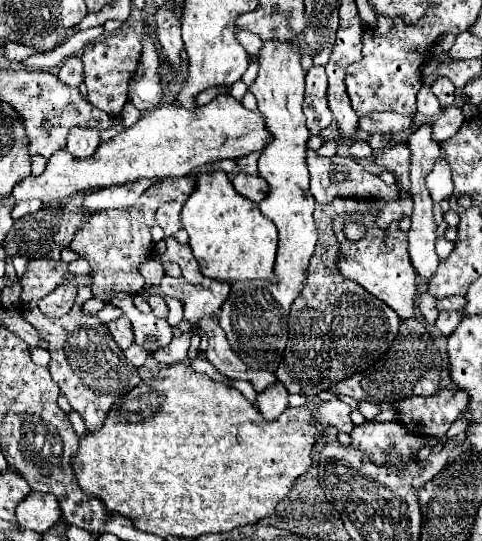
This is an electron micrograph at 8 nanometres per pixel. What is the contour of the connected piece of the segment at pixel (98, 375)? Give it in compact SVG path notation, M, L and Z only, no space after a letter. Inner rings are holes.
M34 259L28 261L26 273L20 279L22 293L20 293L20 309L26 317L26 321L40 333L42 339L48 341L48 353L50 353L50 363L48 371L52 379L58 383L60 391L68 397L70 405L74 411L80 413L84 419L84 425L94 431L102 427L102 421L106 419L106 413L110 411L110 405L134 389L140 383L138 369L126 359L122 349L116 345L114 337L110 335L108 327L94 315L86 315L82 311L82 305L92 299L92 278L89 275L74 275L80 286L76 303L70 313L66 313L60 319L48 319L46 315L40 313L38 301L48 293L54 291L54 287L64 279L65 276L73 276L67 270L60 267L60 261L48 261L48 259Z

